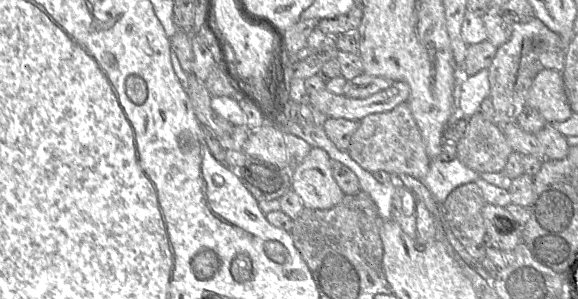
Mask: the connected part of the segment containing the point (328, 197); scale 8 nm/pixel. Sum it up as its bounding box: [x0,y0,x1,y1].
[291,147,344,210]

